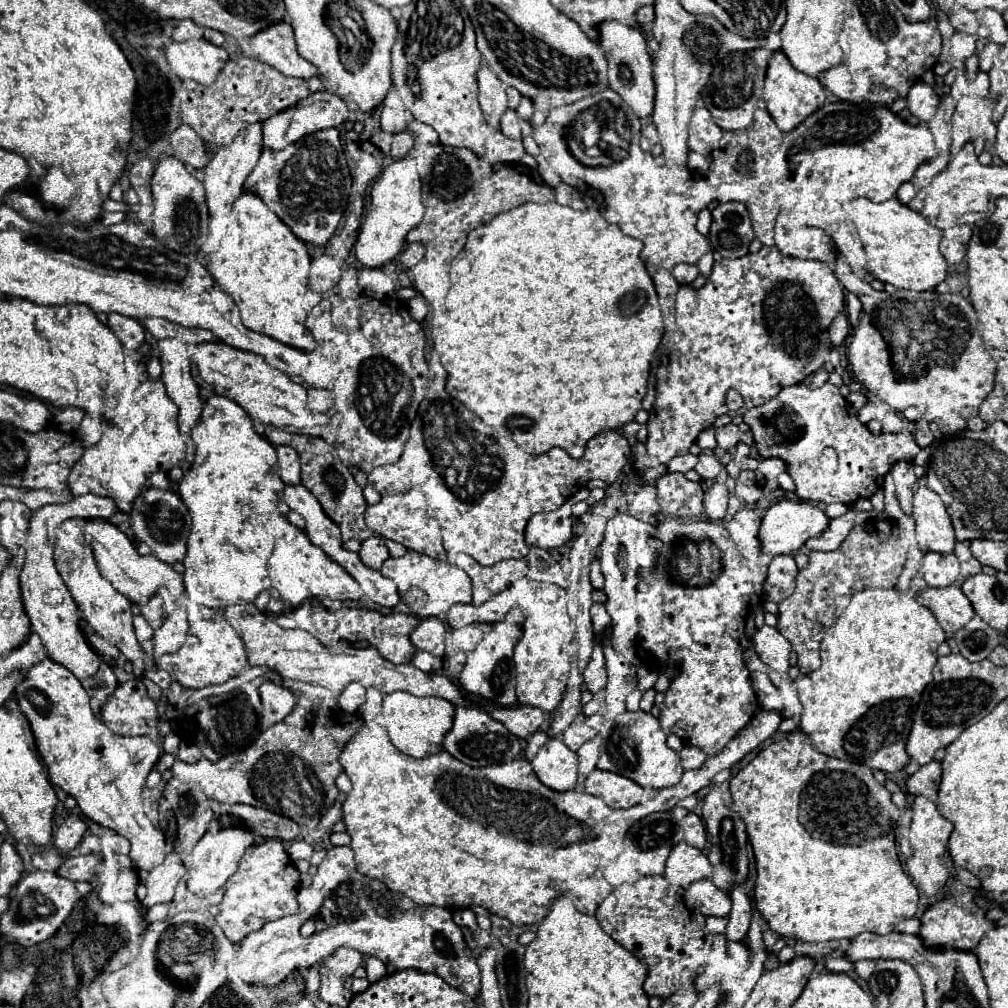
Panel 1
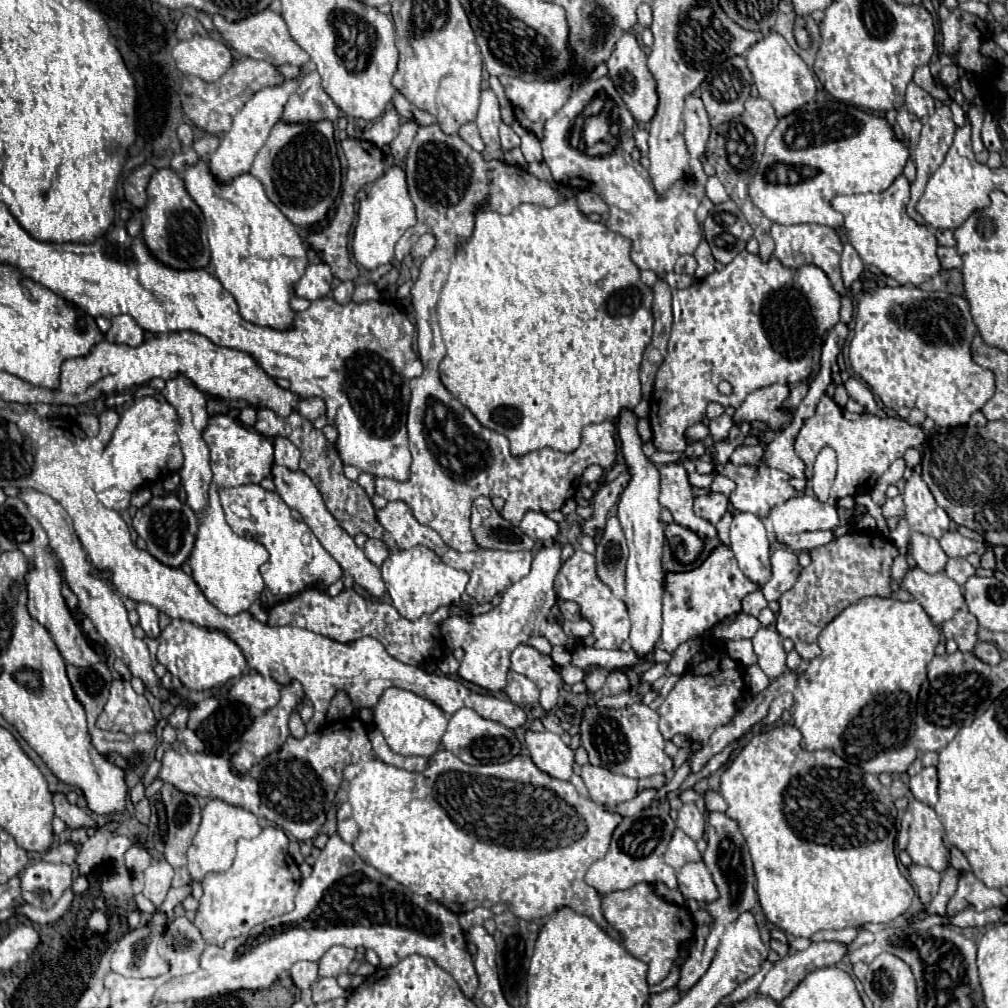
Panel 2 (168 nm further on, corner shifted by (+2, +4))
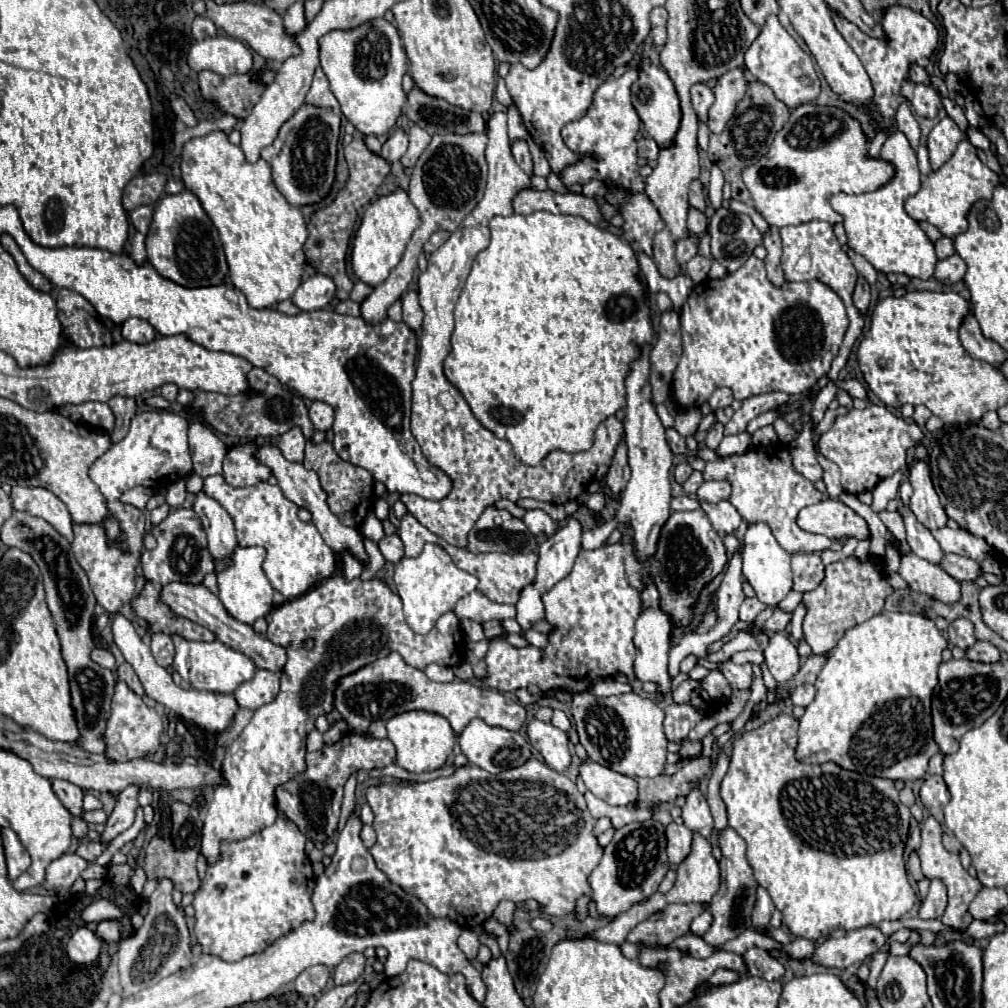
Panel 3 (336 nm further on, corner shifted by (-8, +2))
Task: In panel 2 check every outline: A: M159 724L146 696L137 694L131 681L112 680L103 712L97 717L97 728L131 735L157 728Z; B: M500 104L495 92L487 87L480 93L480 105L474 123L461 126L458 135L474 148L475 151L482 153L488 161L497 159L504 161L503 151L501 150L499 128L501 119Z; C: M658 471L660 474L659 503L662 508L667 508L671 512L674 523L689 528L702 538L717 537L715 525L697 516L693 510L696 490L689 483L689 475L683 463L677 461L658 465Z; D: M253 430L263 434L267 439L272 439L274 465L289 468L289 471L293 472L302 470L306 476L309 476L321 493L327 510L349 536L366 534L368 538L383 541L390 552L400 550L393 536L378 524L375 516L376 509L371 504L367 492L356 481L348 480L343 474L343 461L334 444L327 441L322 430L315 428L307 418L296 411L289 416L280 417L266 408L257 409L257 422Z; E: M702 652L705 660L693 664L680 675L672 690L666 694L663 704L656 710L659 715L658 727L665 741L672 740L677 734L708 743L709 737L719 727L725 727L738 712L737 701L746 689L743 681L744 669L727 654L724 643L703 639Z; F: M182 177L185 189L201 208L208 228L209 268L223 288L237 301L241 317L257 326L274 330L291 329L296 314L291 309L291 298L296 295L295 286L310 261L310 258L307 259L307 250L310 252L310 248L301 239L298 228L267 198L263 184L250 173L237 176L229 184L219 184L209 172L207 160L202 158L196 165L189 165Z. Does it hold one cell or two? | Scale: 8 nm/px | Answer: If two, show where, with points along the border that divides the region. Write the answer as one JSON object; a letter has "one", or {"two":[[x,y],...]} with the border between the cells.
{"A":"one","B":{"two":[[474,122],[484,144],[482,152]]},"C":"one","D":{"two":[[272,439],[275,436],[283,436],[295,446],[299,452],[298,467],[300,469]]},"E":"one","F":"one"}

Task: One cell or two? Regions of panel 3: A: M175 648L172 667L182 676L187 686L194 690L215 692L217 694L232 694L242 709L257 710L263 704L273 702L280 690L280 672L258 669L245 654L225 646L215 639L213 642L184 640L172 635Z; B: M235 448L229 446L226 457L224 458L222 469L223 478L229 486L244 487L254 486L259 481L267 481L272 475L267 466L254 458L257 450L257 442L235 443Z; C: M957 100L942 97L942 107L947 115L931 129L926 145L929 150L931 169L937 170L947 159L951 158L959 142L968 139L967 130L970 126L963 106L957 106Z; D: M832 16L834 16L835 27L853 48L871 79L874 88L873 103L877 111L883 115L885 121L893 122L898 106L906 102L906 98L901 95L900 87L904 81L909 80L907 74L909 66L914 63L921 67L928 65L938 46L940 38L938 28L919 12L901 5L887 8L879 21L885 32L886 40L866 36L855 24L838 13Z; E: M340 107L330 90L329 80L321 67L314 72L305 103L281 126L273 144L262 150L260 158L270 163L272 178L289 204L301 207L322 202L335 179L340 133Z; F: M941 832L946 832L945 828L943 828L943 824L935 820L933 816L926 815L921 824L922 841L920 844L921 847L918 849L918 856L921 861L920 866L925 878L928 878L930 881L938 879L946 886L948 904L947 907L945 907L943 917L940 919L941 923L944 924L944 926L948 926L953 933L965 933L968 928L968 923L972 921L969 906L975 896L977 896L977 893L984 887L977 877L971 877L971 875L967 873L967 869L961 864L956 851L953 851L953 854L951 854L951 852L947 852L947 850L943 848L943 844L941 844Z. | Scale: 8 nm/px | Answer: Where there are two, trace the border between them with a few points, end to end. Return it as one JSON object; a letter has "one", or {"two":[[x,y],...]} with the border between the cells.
{"A":{"two":[[258,669],[245,681],[233,694]]},"B":"one","C":{"two":[[946,116],[960,129],[964,138]]},"D":"one","E":{"two":[[305,103],[330,107],[339,115]]},"F":"one"}

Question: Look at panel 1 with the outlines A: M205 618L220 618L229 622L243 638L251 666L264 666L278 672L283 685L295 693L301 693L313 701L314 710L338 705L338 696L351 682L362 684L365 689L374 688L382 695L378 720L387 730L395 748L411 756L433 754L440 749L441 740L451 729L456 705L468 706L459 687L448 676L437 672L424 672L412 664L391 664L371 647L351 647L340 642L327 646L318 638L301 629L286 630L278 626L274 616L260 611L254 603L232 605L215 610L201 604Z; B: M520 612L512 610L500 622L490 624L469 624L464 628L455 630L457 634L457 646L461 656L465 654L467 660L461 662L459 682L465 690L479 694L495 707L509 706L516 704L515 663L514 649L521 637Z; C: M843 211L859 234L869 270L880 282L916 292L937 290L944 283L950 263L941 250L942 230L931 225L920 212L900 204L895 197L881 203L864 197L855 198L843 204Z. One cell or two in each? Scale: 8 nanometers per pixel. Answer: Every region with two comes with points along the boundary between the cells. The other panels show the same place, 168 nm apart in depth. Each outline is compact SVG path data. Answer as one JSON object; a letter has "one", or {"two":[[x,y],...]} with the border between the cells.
{"A":{"two":[[382,695],[385,692],[395,690],[406,691],[416,695],[436,695],[455,705]]},"B":"one","C":"one"}

